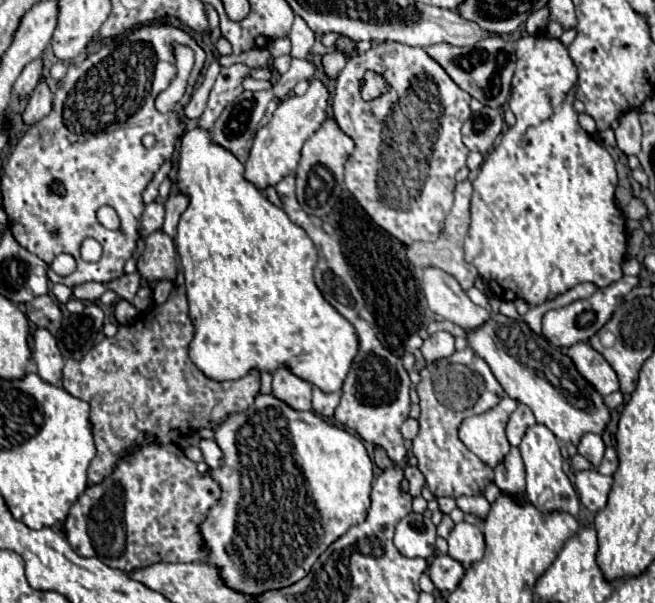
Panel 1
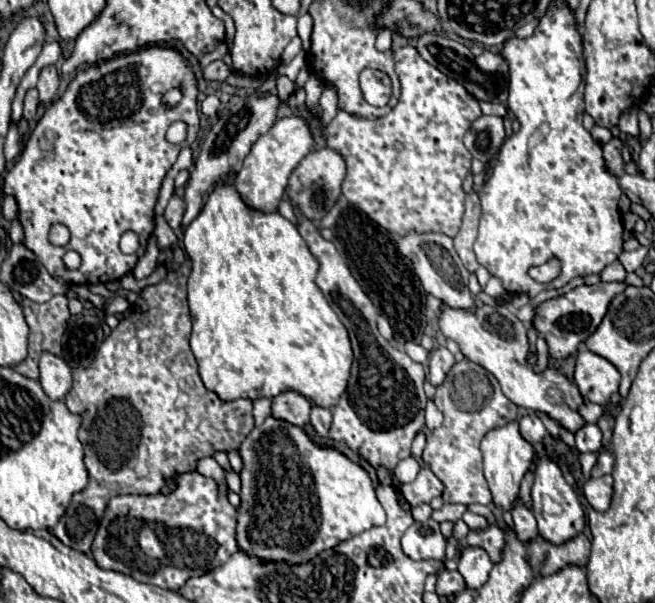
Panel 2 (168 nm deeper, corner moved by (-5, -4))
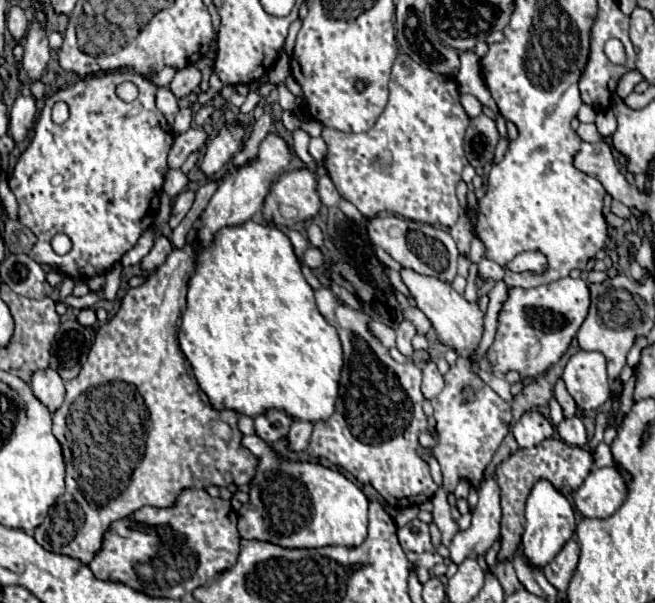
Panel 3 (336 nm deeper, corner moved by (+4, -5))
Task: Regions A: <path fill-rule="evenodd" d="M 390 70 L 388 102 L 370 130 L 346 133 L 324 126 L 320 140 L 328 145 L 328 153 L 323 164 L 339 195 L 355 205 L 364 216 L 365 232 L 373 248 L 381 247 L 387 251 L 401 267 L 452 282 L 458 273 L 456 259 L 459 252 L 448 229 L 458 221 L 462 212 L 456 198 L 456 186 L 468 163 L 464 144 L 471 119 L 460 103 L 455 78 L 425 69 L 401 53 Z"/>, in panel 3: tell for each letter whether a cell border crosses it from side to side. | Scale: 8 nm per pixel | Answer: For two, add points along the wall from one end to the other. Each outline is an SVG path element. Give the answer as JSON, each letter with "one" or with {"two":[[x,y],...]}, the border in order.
{"A":{"two":[[366,221],[378,214],[394,213],[412,220],[434,224],[447,230]]}}

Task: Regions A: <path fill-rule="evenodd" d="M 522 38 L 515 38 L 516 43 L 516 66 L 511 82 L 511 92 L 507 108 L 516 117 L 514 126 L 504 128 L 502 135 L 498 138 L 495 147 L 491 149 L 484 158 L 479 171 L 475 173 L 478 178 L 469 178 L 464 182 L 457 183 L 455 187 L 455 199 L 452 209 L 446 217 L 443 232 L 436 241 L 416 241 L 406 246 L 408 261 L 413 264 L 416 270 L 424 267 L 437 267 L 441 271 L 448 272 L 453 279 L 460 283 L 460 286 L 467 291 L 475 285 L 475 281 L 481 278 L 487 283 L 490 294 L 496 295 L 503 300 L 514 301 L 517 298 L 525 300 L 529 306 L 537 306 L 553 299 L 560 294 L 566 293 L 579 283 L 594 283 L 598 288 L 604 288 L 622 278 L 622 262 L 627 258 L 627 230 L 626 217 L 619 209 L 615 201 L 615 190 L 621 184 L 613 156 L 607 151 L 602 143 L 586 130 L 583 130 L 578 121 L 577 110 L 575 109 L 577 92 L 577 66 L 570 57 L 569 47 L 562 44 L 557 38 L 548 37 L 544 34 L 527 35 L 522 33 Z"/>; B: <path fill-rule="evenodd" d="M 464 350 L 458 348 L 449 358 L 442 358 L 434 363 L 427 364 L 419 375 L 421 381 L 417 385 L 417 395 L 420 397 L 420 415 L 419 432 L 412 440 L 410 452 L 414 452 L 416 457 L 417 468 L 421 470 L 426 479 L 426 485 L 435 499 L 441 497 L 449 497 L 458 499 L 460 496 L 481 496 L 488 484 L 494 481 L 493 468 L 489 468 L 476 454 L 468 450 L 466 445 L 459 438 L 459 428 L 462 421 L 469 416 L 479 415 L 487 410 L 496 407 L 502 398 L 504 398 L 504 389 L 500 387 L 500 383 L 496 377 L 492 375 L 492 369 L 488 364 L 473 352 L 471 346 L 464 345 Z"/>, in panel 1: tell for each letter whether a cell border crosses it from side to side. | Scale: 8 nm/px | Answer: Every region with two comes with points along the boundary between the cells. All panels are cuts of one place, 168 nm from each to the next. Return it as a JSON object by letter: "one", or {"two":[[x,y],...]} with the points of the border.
{"A":{"two":[[472,178],[470,223],[463,240],[463,252],[464,258],[476,269],[479,277]]},"B":"one"}

